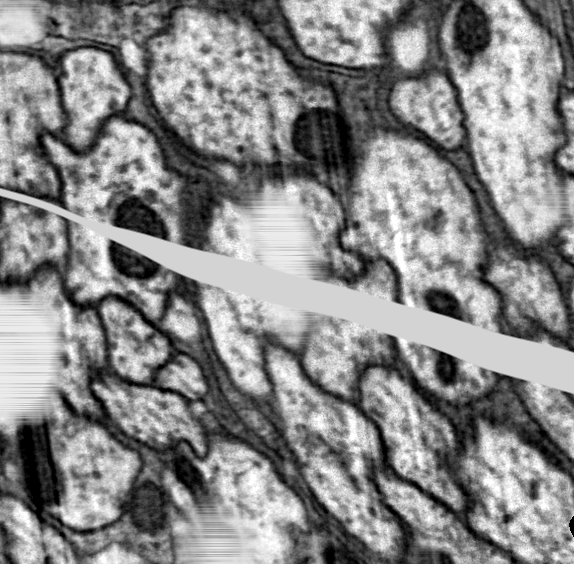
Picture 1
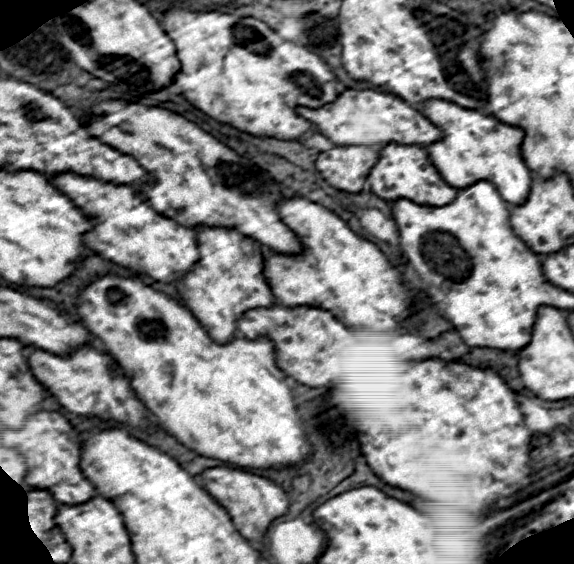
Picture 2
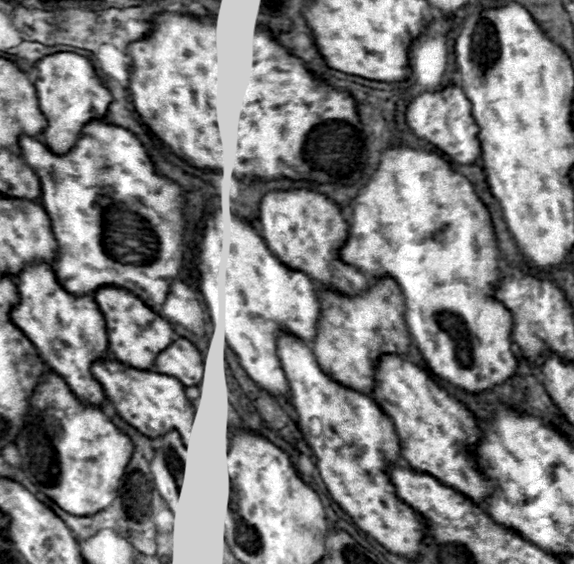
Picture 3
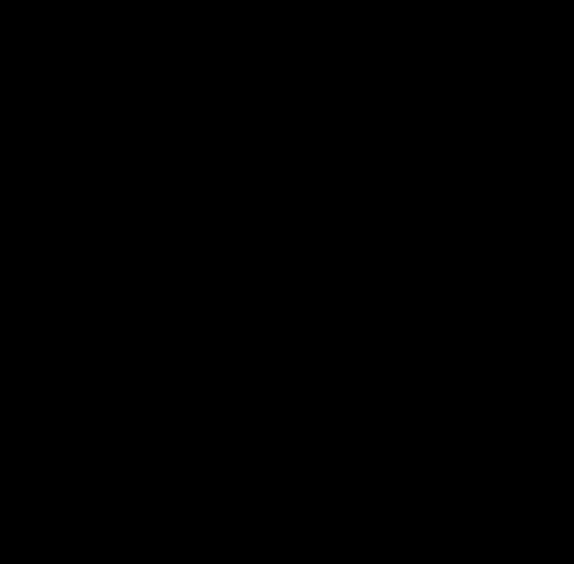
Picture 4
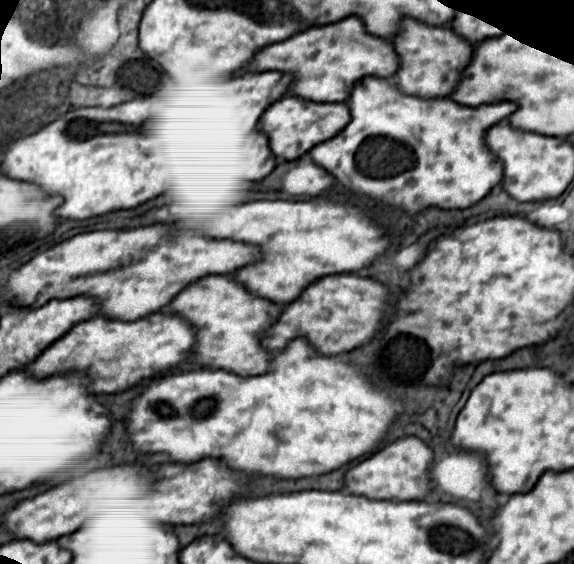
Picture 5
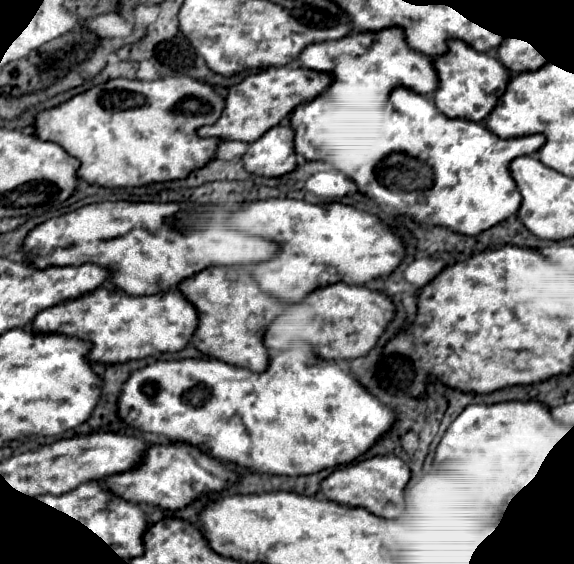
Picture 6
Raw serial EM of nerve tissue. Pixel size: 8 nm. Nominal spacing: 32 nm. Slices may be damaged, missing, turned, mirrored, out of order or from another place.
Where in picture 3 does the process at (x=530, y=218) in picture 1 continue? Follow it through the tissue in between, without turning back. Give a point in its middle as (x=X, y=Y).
(x=519, y=87)

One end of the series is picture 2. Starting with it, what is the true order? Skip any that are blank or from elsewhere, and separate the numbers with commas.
2, 6, 5, 1, 3

